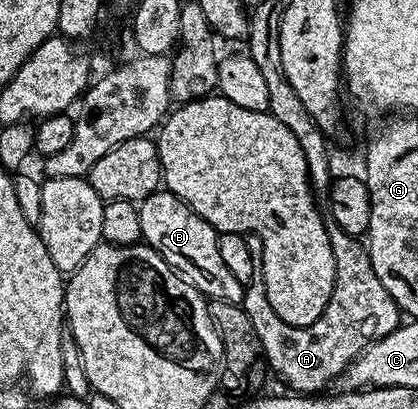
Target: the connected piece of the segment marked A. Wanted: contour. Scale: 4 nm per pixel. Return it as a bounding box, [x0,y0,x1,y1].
[241,229,401,393]

